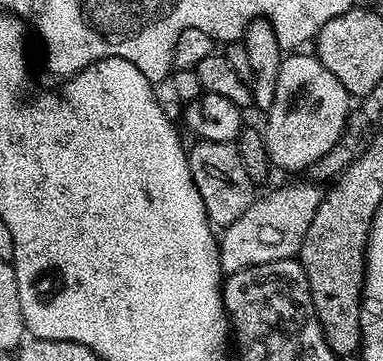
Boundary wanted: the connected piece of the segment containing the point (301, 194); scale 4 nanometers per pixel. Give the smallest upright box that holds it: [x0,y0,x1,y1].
[216,181,324,276]

